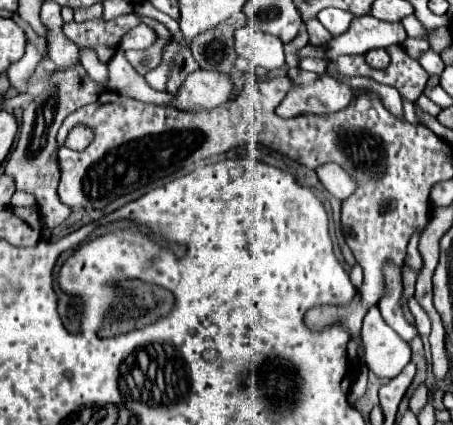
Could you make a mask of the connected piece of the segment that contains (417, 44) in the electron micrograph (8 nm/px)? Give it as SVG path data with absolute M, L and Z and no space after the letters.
M409 39L409 41L403 43L403 47L405 47L405 51L415 59L421 51L429 49L429 41L425 41L425 39Z

